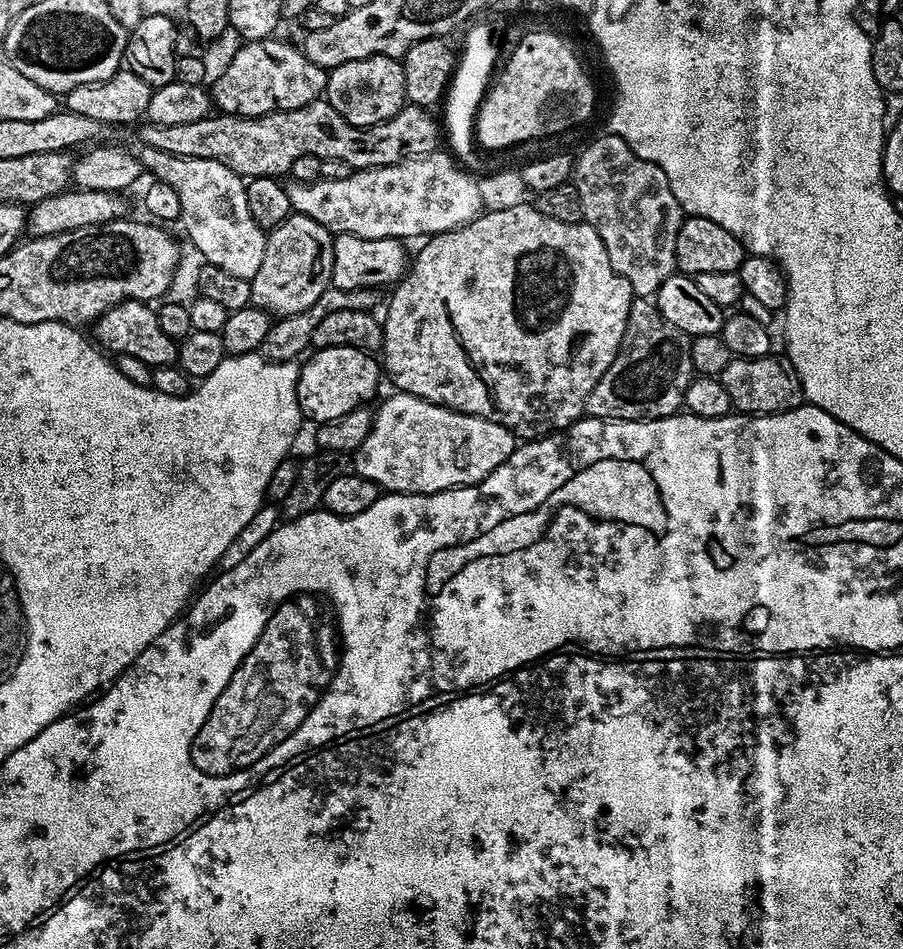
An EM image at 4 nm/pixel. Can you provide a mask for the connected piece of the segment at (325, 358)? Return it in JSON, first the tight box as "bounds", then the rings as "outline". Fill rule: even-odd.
{"bounds":[296,346,382,422],"outline":[[[350,346],[313,351],[300,364],[296,393],[301,413],[307,419],[309,416],[310,419],[316,420],[315,422],[334,422],[350,414],[350,410],[367,405],[368,399],[375,394],[376,387],[380,384],[380,376],[382,380],[381,365],[377,361],[375,364],[372,360],[375,359],[369,353]]]}

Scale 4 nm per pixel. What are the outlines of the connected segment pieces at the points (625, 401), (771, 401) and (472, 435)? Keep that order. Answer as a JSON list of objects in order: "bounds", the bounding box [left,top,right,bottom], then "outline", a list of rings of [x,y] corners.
[{"bounds":[585,299,694,420],"outline":[[[633,299],[618,354],[610,370],[598,378],[598,386],[590,390],[585,413],[594,420],[657,420],[677,415],[694,378],[691,345],[690,337],[666,322],[651,299]]]},{"bounds":[719,354,805,416],"outline":[[[769,354],[762,358],[733,358],[730,366],[726,366],[726,370],[722,370],[719,379],[722,382],[722,386],[726,386],[726,394],[730,394],[730,402],[737,413],[746,416],[769,416],[779,412],[789,412],[805,403],[802,382],[798,378],[794,366],[788,360],[787,355],[776,355]]]},{"bounds":[354,391,518,496],"outline":[[[393,391],[391,395],[389,400],[381,402],[380,409],[375,409],[370,434],[366,434],[366,440],[354,453],[355,475],[374,482],[385,493],[429,496],[435,492],[477,484],[498,470],[498,466],[502,466],[502,462],[506,462],[518,447],[518,437],[498,422],[455,412],[441,404],[426,402],[414,394]]]}]

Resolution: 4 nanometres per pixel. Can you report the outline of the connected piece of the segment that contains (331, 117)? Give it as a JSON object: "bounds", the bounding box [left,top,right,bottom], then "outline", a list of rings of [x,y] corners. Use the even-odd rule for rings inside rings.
{"bounds":[139,98,442,178],"outline":[[[321,98],[310,102],[306,106],[302,106],[298,110],[290,110],[289,112],[272,112],[268,116],[225,116],[223,114],[209,114],[200,121],[185,122],[181,125],[162,126],[144,122],[139,125],[140,136],[139,143],[146,146],[154,146],[157,150],[166,150],[166,154],[178,154],[182,158],[210,158],[214,162],[222,162],[222,166],[226,166],[230,170],[237,172],[242,178],[251,178],[253,176],[275,176],[283,177],[291,169],[294,158],[302,158],[302,154],[314,154],[321,160],[337,160],[338,162],[346,162],[353,170],[362,168],[381,168],[382,166],[394,166],[401,164],[404,160],[416,160],[420,156],[428,156],[431,152],[437,151],[442,144],[442,124],[439,119],[432,117],[433,113],[426,108],[419,108],[416,104],[405,103],[402,110],[398,110],[398,114],[394,114],[392,120],[387,120],[381,124],[375,124],[369,128],[359,128],[358,126],[350,126],[350,122],[346,122],[346,118],[342,118],[342,114],[338,114],[338,110],[334,110],[334,106],[328,104],[327,99]]]}

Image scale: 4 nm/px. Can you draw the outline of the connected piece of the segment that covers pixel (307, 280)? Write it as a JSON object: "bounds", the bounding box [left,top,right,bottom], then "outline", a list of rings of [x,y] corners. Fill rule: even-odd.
{"bounds":[251,214,334,318],"outline":[[[299,214],[286,217],[267,233],[266,254],[252,281],[251,307],[260,308],[272,318],[302,314],[322,298],[332,283],[334,233],[326,226]]]}

